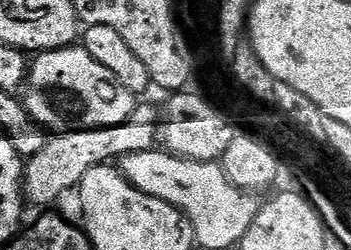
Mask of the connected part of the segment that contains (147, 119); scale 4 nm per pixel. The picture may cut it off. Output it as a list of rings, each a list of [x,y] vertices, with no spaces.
[[[144,102],[132,110],[130,117],[126,117],[122,125],[53,134],[48,144],[27,160],[24,168],[24,194],[27,202],[52,203],[55,199],[60,199],[71,187],[72,190],[79,188],[82,177],[86,177],[90,169],[119,161],[130,153],[153,150],[161,135],[161,112],[155,111],[150,104]]]

